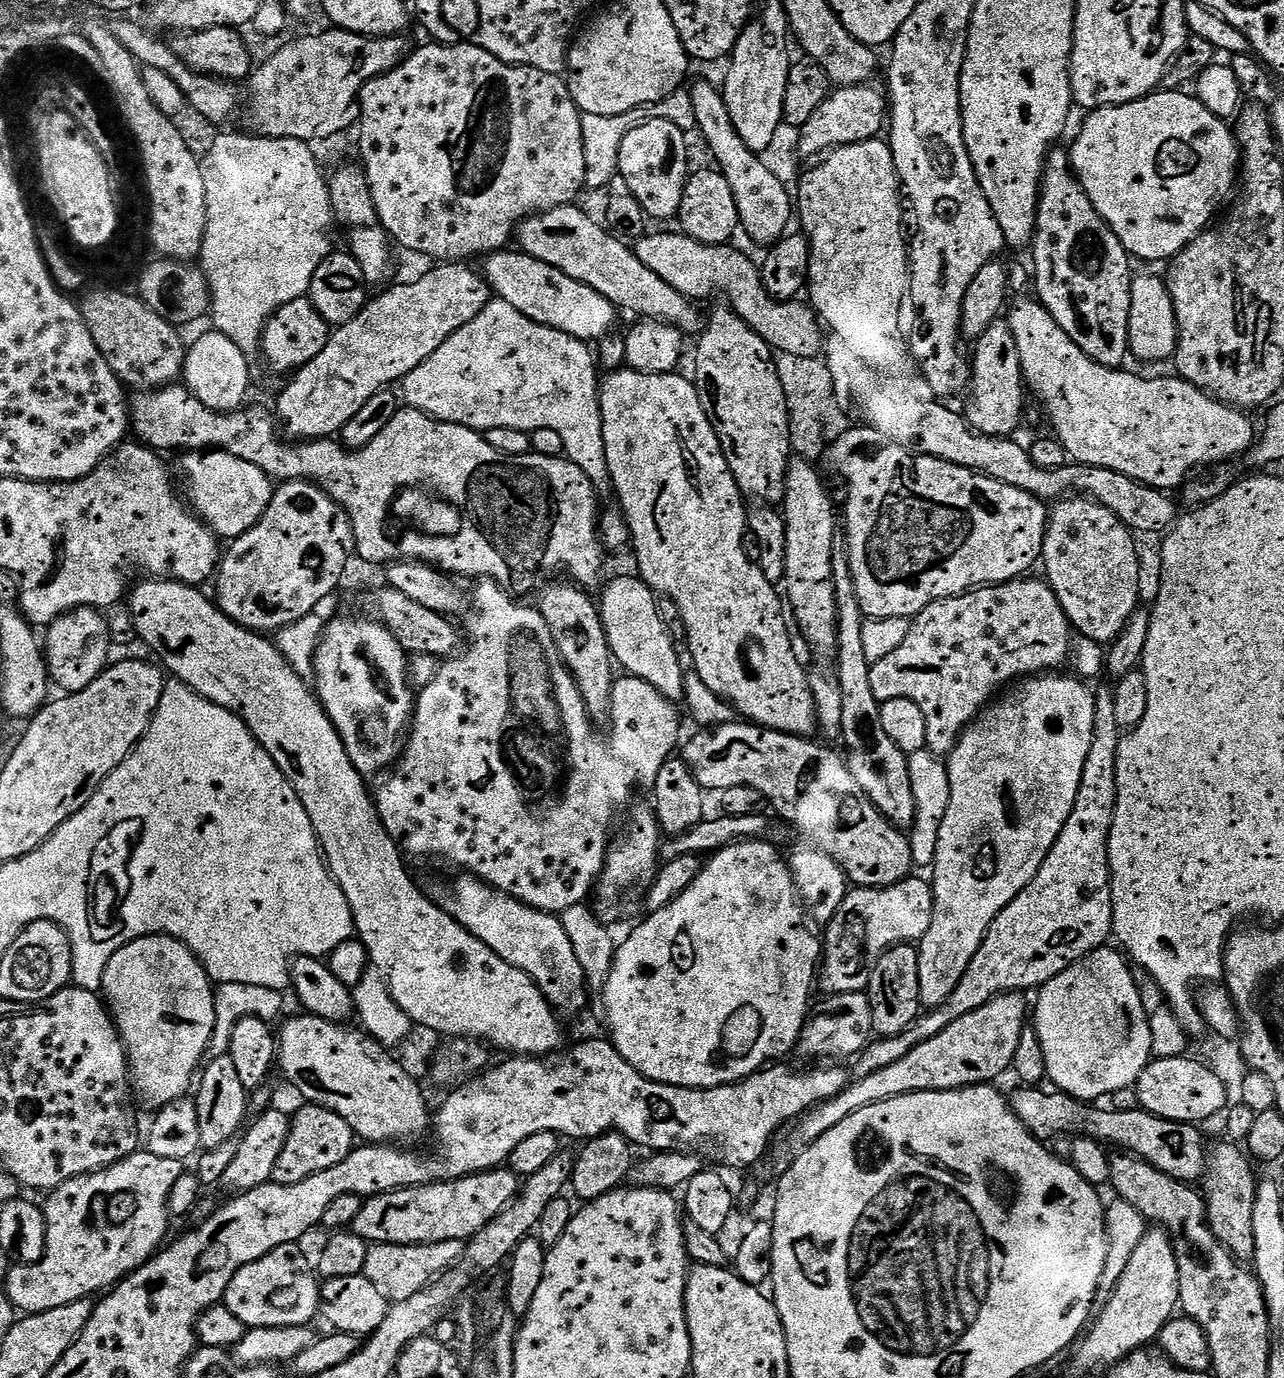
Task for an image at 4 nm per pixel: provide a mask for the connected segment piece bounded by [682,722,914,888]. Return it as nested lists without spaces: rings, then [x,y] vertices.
[[[725,722],[723,724],[714,724],[711,726],[701,727],[700,732],[696,732],[683,745],[684,753],[682,759],[687,764],[688,769],[694,774],[694,778],[700,787],[707,790],[709,793],[719,794],[725,792],[730,786],[750,786],[754,790],[758,790],[765,796],[769,802],[771,811],[777,812],[782,819],[785,820],[785,825],[793,824],[800,832],[805,832],[809,836],[811,843],[815,847],[820,848],[826,854],[831,856],[840,863],[842,870],[847,874],[849,881],[857,888],[885,888],[886,886],[894,886],[898,882],[908,879],[913,875],[914,865],[912,863],[912,855],[910,854],[910,846],[908,845],[908,836],[901,829],[894,827],[888,823],[888,819],[881,814],[879,810],[870,802],[870,798],[862,790],[862,786],[858,786],[858,778],[854,778],[854,774],[848,769],[848,761],[843,755],[840,756],[832,748],[827,748],[824,744],[815,744],[817,741],[812,738],[803,736],[792,736],[788,732],[775,732],[772,728],[761,728],[759,724],[751,722],[740,722],[744,724],[732,724],[733,722]]]

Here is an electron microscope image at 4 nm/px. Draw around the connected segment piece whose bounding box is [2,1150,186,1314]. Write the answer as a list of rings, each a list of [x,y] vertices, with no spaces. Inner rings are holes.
[[[137,1150],[109,1168],[67,1180],[47,1193],[45,1200],[48,1201],[42,1204],[46,1218],[46,1254],[36,1264],[9,1267],[8,1277],[2,1285],[2,1291],[8,1295],[13,1309],[20,1314],[54,1310],[70,1302],[95,1297],[95,1292],[103,1293],[119,1284],[131,1272],[137,1272],[146,1261],[161,1251],[162,1245],[169,1239],[170,1190],[174,1190],[174,1182],[178,1182],[185,1170],[183,1160],[158,1158],[158,1154],[153,1152]]]

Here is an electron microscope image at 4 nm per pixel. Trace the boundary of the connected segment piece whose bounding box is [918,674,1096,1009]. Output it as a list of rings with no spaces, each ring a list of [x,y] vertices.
[[[1037,674],[1031,678],[1021,679],[1015,686],[1009,687],[995,703],[985,708],[964,729],[960,741],[956,743],[955,748],[947,757],[946,763],[952,793],[950,794],[950,806],[946,810],[946,818],[942,820],[942,830],[938,832],[936,862],[930,869],[930,883],[934,894],[934,918],[930,922],[930,930],[926,930],[926,934],[918,942],[920,953],[918,958],[918,990],[920,991],[920,1003],[925,1009],[936,1008],[952,997],[958,982],[962,982],[974,954],[978,954],[994,918],[998,918],[1001,910],[1038,874],[1042,862],[1046,862],[1046,854],[1050,854],[1054,842],[1058,842],[1058,834],[1062,834],[1062,830],[1074,810],[1074,802],[1078,798],[1078,786],[1082,782],[1082,766],[1086,766],[1086,754],[1090,754],[1090,742],[1094,738],[1096,692],[1093,689],[1088,689],[1084,685],[1087,683],[1083,679],[1071,680],[1068,676],[1060,675],[1064,674]]]

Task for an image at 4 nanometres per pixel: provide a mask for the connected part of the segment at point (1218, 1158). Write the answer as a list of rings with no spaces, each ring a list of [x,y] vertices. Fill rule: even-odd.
[[[1232,1142],[1223,1143],[1211,1145],[1202,1195],[1208,1205],[1208,1223],[1218,1242],[1222,1242],[1237,1260],[1248,1262],[1254,1254],[1254,1198],[1258,1175],[1243,1147]]]

